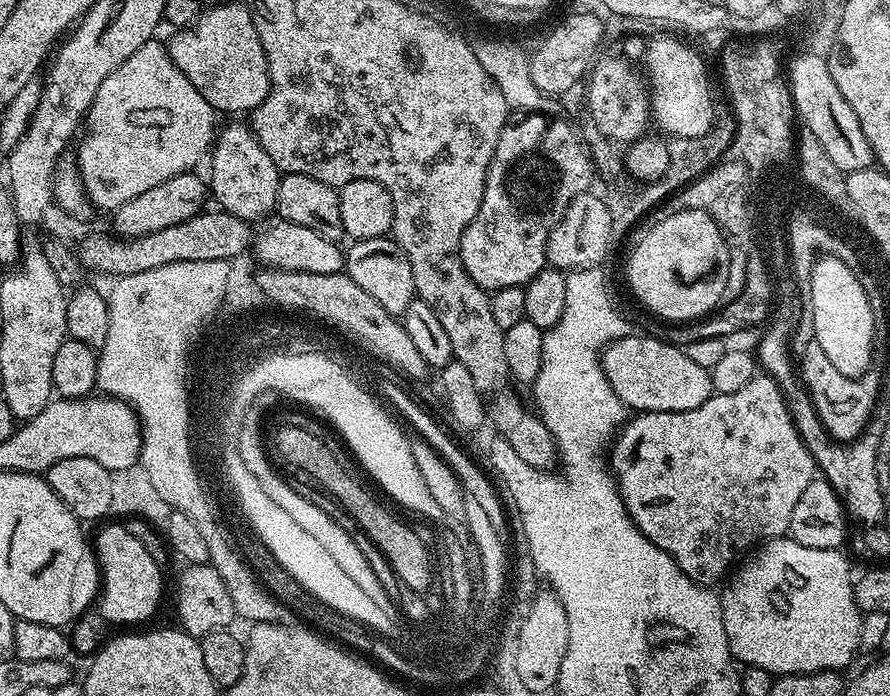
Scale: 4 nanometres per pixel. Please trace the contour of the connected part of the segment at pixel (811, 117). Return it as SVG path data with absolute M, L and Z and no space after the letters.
M809 50L803 52L801 56L793 58L792 69L787 69L786 72L786 79L792 89L795 115L801 121L804 119L803 127L814 130L818 142L822 142L826 154L830 154L830 159L834 161L834 166L838 166L846 174L873 167L870 142L866 142L866 134L862 134L862 126L858 126L858 114L850 110L850 102L842 98L842 90L834 86L828 61Z

